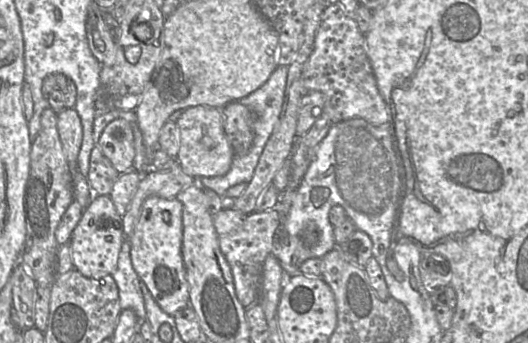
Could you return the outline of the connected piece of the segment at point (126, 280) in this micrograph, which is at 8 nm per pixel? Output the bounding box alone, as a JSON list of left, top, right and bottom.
[111,240,146,324]

